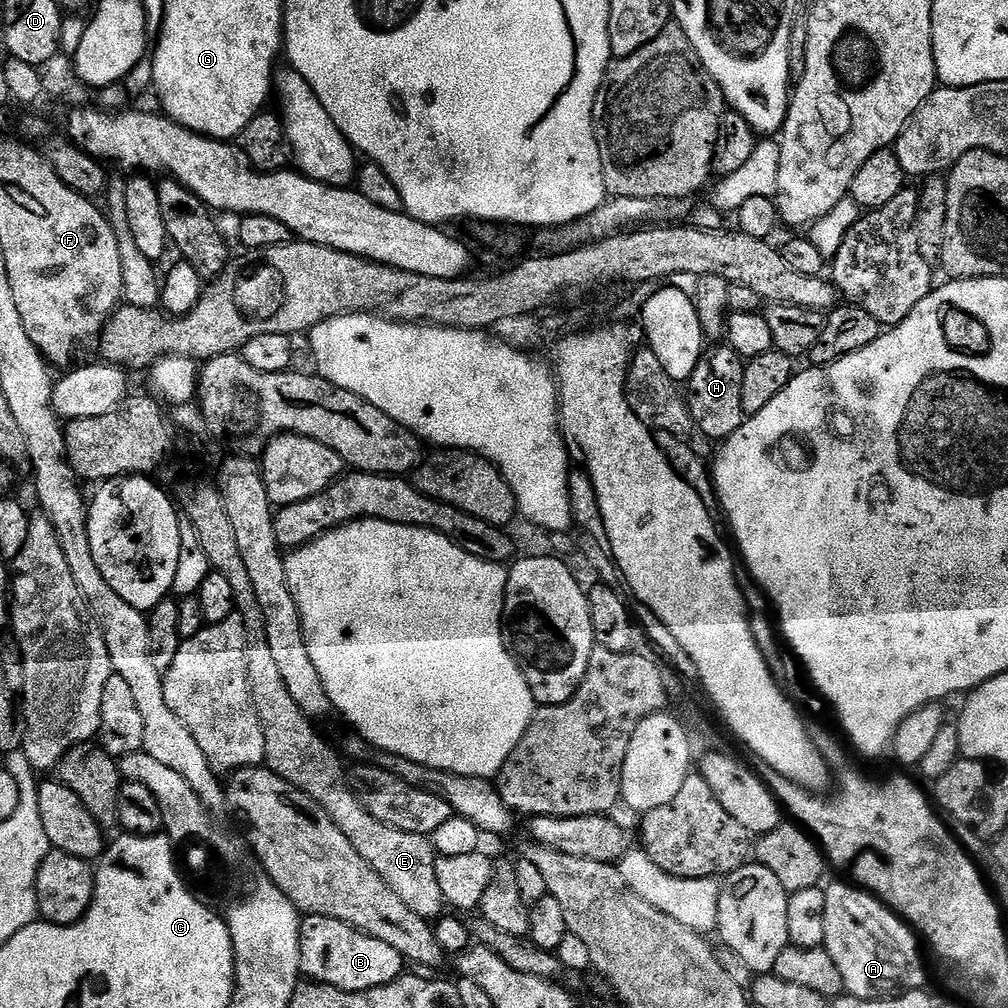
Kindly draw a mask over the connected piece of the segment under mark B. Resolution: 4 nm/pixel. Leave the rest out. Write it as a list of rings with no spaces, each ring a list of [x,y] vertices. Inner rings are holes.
[[[304,916],[300,922],[300,970],[309,981],[361,992],[394,982],[405,971],[406,961],[394,946],[370,938],[346,922],[325,916]]]

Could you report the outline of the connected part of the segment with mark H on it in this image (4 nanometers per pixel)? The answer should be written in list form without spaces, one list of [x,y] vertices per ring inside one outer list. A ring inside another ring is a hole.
[[[712,346],[701,356],[694,374],[686,382],[688,412],[696,423],[696,428],[704,436],[715,442],[723,442],[744,425],[745,414],[742,410],[742,374],[745,361],[727,346]]]

